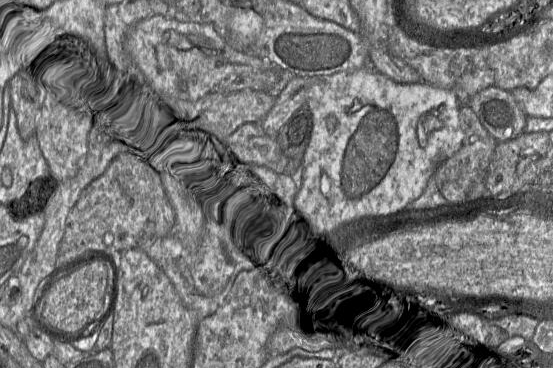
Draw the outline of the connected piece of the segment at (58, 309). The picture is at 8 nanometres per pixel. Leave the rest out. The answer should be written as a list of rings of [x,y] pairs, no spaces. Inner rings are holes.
[[[94,261],[58,280],[41,300],[38,313],[47,324],[66,332],[79,332],[111,306],[114,270],[105,261]]]

